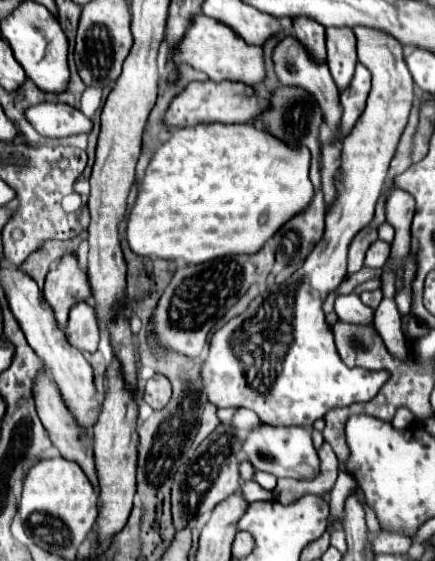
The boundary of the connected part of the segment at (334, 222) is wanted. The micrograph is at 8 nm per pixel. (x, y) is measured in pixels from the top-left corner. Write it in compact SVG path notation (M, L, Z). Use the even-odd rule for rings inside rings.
M354 27L354 35L358 39L358 61L372 73L372 91L368 97L368 105L360 117L360 121L354 125L348 139L342 141L342 159L340 159L340 173L336 175L336 199L328 207L326 213L326 231L324 237L318 241L314 251L306 257L304 265L288 279L284 285L272 283L268 287L266 299L270 301L270 311L258 313L258 297L256 301L246 309L246 313L236 315L230 319L224 327L220 327L212 339L210 339L210 353L200 369L200 379L204 383L204 391L208 395L208 403L214 407L246 407L252 409L262 423L272 425L296 425L296 423L314 423L316 419L324 417L328 409L332 407L344 407L352 405L356 401L370 401L384 381L388 379L388 373L384 371L368 371L362 367L346 367L340 361L340 355L334 345L332 329L326 323L322 303L330 291L334 291L342 279L348 275L346 271L346 253L352 237L364 229L372 217L374 217L374 205L380 197L380 191L384 187L384 177L388 171L388 165L396 153L400 135L408 123L408 115L414 101L414 81L408 73L408 67L404 63L402 55L402 43L394 39L392 35L380 31L380 29L368 29L368 27ZM254 317L256 325L260 325L258 337L254 339Z

